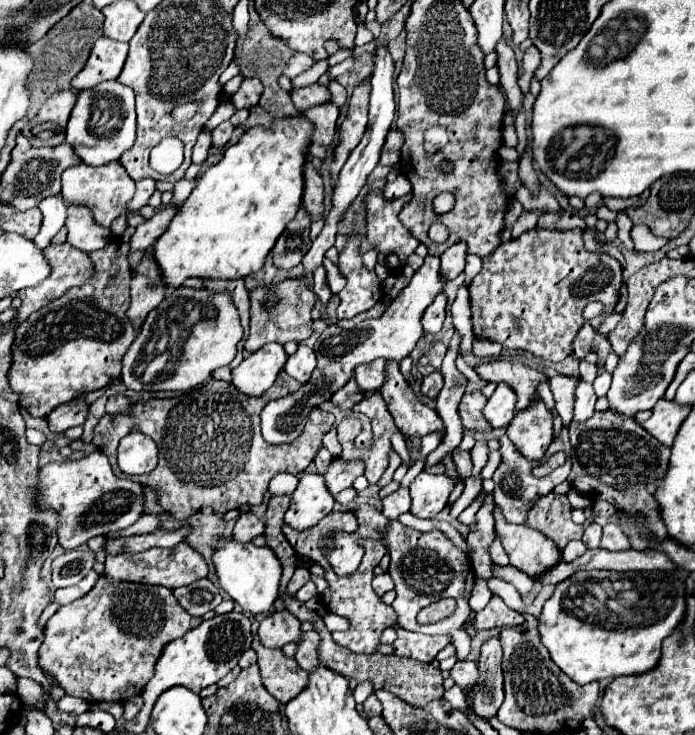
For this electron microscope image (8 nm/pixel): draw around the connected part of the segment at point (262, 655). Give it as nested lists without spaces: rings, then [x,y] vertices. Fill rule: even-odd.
[[[254,634],[252,648],[258,654],[258,666],[262,674],[262,682],[272,692],[272,696],[286,704],[294,696],[298,696],[308,686],[308,672],[304,672],[294,658],[288,658],[282,654],[282,650],[264,648],[258,642],[258,636]]]

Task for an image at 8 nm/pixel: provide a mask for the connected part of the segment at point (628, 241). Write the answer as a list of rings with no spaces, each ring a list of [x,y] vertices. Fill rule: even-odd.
[[[620,212],[620,214],[618,214],[616,224],[618,224],[618,240],[622,242],[622,246],[624,246],[626,250],[630,250],[630,252],[636,252],[636,250],[634,250],[634,242],[632,242],[632,238],[630,238],[632,222],[630,222],[630,218],[626,216],[626,212]]]

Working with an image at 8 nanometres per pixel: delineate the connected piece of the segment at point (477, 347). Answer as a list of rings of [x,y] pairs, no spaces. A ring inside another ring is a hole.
[[[476,340],[474,342],[474,348],[472,348],[472,356],[480,358],[480,360],[486,360],[486,358],[494,358],[500,354],[500,344],[492,344],[492,342],[486,342],[486,340]]]

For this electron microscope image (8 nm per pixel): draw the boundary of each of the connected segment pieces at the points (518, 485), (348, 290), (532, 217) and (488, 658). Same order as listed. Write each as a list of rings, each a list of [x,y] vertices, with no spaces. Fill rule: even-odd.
[[[502,436],[500,438],[500,454],[502,454],[502,462],[500,462],[500,468],[494,472],[494,482],[496,482],[496,488],[494,488],[494,498],[496,498],[496,504],[500,506],[504,518],[512,524],[524,524],[526,520],[526,512],[528,508],[532,506],[532,502],[548,492],[554,490],[554,486],[566,482],[568,474],[572,469],[572,456],[567,455],[566,464],[558,466],[552,474],[548,474],[546,478],[534,478],[532,476],[532,464],[514,448],[514,444],[510,442],[508,436]],[[502,484],[512,484],[512,486],[502,486]]]
[[[350,238],[346,248],[340,252],[340,272],[348,280],[346,288],[338,294],[340,296],[340,306],[338,306],[340,320],[354,318],[356,314],[372,308],[382,296],[380,280],[376,278],[374,272],[362,266],[358,244],[360,242],[356,238]]]
[[[522,212],[522,216],[518,218],[518,222],[514,224],[514,230],[512,230],[512,238],[518,238],[522,232],[528,232],[536,226],[536,220],[538,220],[540,212]]]
[[[498,636],[490,638],[488,642],[482,644],[482,654],[480,654],[480,682],[476,686],[476,700],[474,700],[474,712],[492,718],[498,708],[502,706],[504,698],[504,688],[502,688],[502,648]]]

